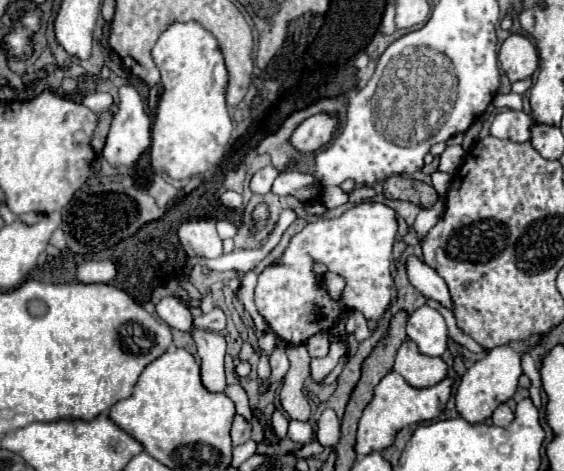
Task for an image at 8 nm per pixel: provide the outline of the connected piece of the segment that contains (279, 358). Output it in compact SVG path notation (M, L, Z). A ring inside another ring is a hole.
M276 348L276 352L272 352L270 356L270 366L272 366L272 376L268 378L266 384L260 386L260 394L264 394L268 390L270 384L282 380L290 368L290 362L288 362L288 356L286 356L286 350L284 348Z

